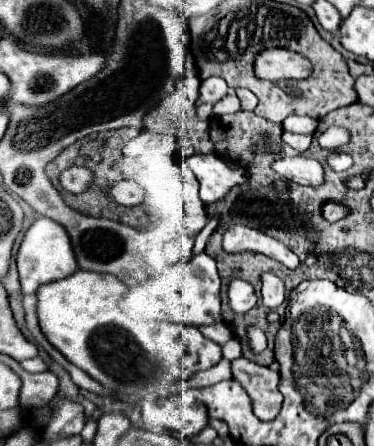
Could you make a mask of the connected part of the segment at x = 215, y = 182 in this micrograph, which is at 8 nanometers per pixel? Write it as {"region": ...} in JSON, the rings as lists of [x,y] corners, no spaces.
{"region":[[[192,155],[188,159],[188,167],[194,171],[200,183],[200,199],[204,201],[204,207],[222,201],[232,191],[232,187],[248,181],[244,169],[230,169],[216,155]]]}

